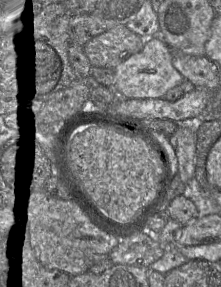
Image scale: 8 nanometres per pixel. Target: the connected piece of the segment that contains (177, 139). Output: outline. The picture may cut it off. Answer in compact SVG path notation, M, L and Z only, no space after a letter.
M178 126L168 137L178 160L178 175L186 185L195 175L195 134L189 127Z

